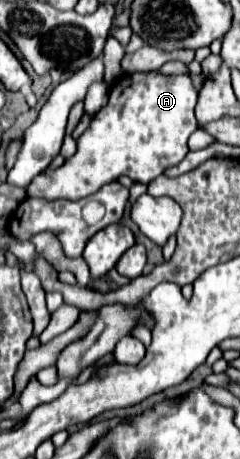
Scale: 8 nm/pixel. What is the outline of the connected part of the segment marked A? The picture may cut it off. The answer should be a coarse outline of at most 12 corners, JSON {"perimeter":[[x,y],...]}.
{"perimeter":[[135,72],[27,196],[149,184],[189,152],[189,76]]}

